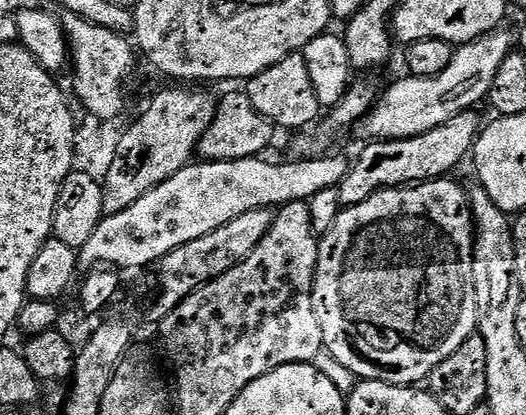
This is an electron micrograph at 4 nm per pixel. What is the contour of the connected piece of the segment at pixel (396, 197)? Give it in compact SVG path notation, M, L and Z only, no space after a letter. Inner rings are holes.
M455 178L425 180L422 184L413 184L402 188L384 188L375 192L365 202L344 207L337 222L319 242L319 257L313 286L313 310L317 310L317 322L321 322L323 347L333 354L341 366L349 366L356 377L364 380L380 380L390 384L418 385L426 381L449 354L461 346L469 337L476 335L479 326L477 310L477 290L473 286L473 250L475 249L475 221L471 218L471 201L468 189L462 188Z

